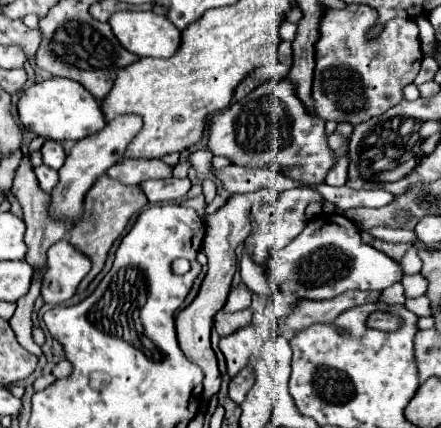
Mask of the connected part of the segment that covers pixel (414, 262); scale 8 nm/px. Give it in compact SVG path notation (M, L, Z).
M410 247L410 249L406 251L406 257L402 257L402 269L406 269L406 275L420 273L422 261L420 261L420 257L418 257L416 247Z

